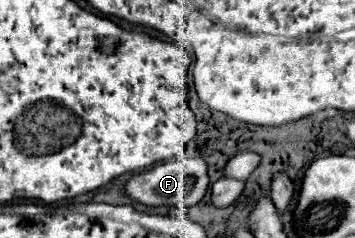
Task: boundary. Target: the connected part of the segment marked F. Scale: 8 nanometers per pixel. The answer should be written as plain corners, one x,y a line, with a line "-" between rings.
177,156
171,162
157,164
151,170
145,170
141,174
135,174
127,186
125,192
145,204
145,206
195,206
209,188
209,172
207,162
203,158
189,158
189,156

